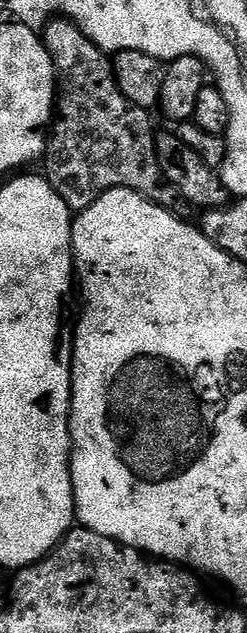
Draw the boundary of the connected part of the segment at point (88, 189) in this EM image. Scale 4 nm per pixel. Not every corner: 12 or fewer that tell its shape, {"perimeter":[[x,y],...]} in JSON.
{"perimeter":[[73,20],[56,71],[42,172],[73,210],[115,188],[179,209],[149,109]]}

